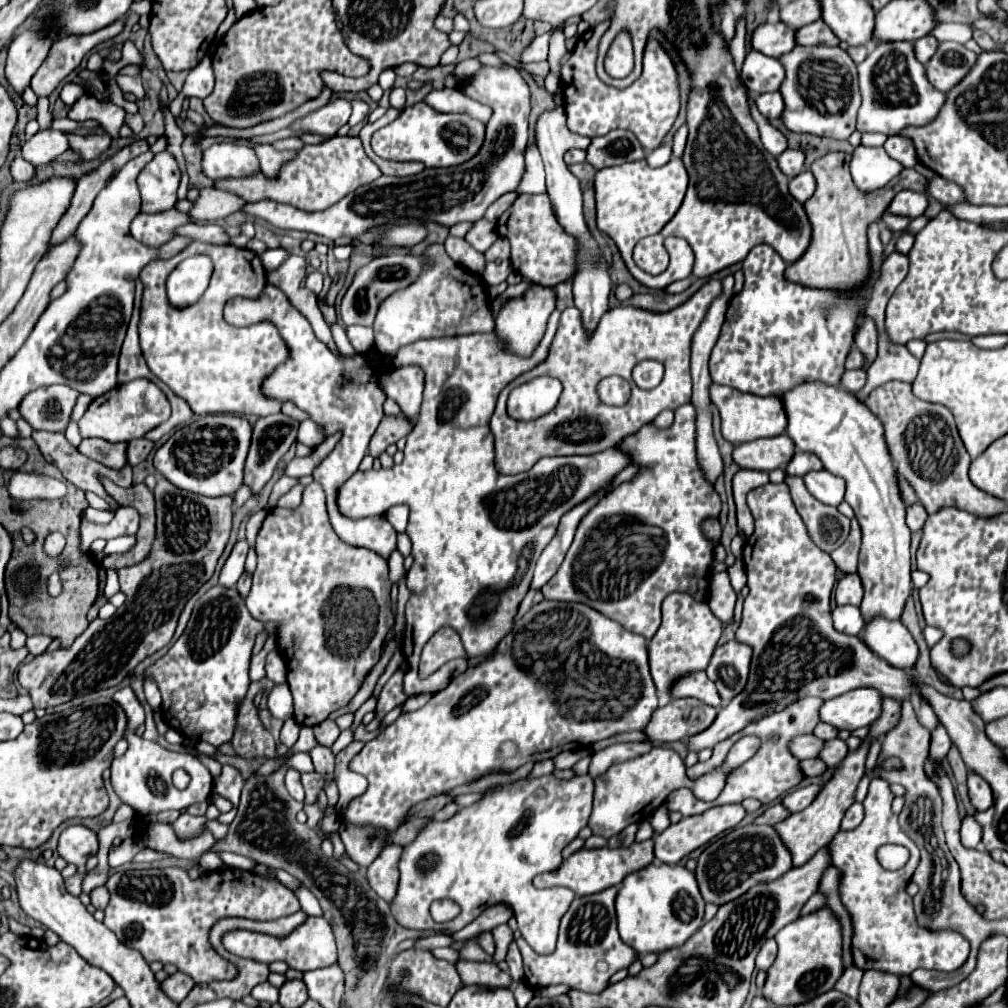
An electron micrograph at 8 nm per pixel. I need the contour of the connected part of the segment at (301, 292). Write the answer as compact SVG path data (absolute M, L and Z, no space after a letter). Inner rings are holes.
M290 256L288 262L284 262L278 270L268 272L268 284L274 284L282 288L282 292L288 296L288 300L294 302L294 306L306 314L306 318L312 322L312 328L316 336L320 336L332 350L336 350L336 344L332 340L330 328L324 322L324 316L316 304L316 300L310 300L312 294L304 288L300 288L300 282L306 278L306 260L302 256Z

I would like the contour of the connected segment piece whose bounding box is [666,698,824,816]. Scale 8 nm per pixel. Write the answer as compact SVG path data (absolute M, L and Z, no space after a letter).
M802 698L790 706L786 706L782 712L776 712L776 714L770 714L766 718L762 718L760 722L752 722L748 724L744 730L736 732L734 736L730 736L728 740L720 742L714 746L714 752L712 752L712 758L708 762L698 762L694 764L692 768L686 770L688 778L690 780L696 780L716 768L720 768L730 752L730 748L742 738L742 736L758 736L760 738L760 748L758 752L746 760L742 766L734 768L728 776L726 776L726 786L724 790L720 792L720 796L712 802L704 802L700 798L694 796L694 792L690 788L680 788L676 792L672 792L668 798L666 798L666 806L668 810L678 810L682 816L694 816L694 814L702 814L706 812L708 808L714 808L714 806L722 806L722 804L738 804L746 798L756 798L760 800L762 804L770 804L774 802L776 798L780 798L782 794L790 792L792 788L796 788L802 780L804 780L804 772L800 768L800 760L790 752L790 742L794 736L804 736L804 734L812 734L814 728L820 724L820 706L824 704L824 700L820 698Z

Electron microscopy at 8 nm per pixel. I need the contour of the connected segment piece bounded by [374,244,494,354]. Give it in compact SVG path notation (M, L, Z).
M430 244L424 254L422 254L424 266L418 278L402 288L390 294L386 300L380 302L376 320L374 320L374 336L376 336L376 350L394 354L400 346L408 342L416 342L420 338L440 338L440 336L458 336L458 334L474 334L474 332L492 332L494 330L494 318L490 310L490 298L488 298L488 288L482 280L482 276L474 274L472 270L464 268L460 274L460 264L454 264L454 260L446 254L444 244Z

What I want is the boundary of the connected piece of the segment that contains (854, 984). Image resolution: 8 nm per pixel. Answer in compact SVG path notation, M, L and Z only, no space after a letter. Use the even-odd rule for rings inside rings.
M854 964L850 966L850 968L846 968L844 970L844 974L840 976L840 982L836 982L836 990L840 990L840 992L844 992L846 996L850 996L850 998L854 998L854 1000L858 1000L858 988L860 988L860 981L864 971L856 968Z

